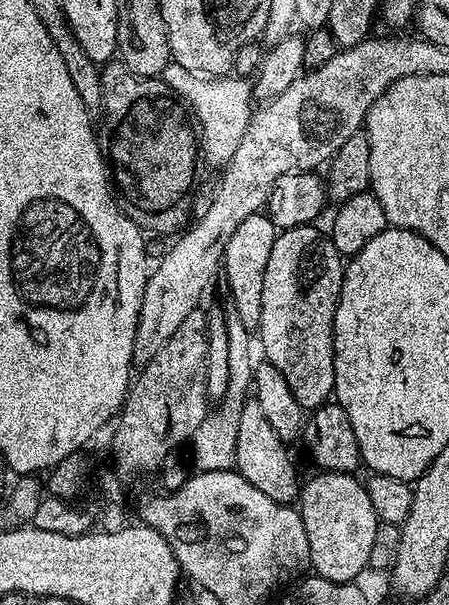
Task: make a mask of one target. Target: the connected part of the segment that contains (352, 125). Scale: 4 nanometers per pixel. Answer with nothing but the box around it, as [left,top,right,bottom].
[131,37,425,364]

